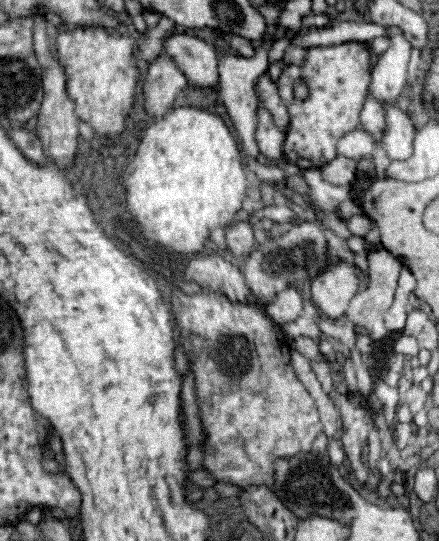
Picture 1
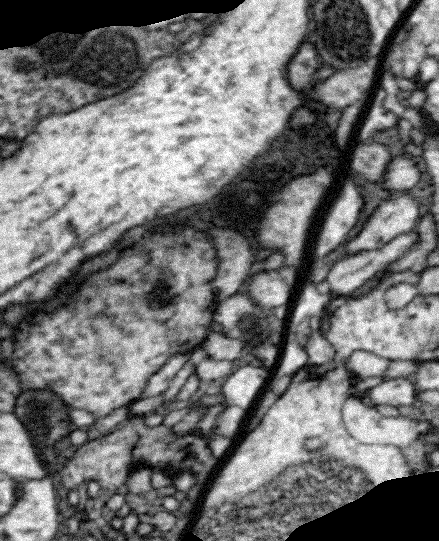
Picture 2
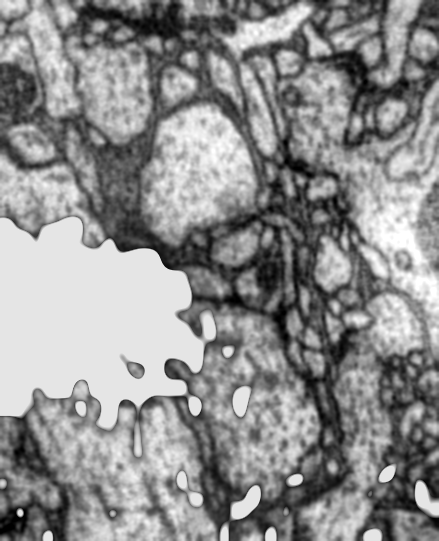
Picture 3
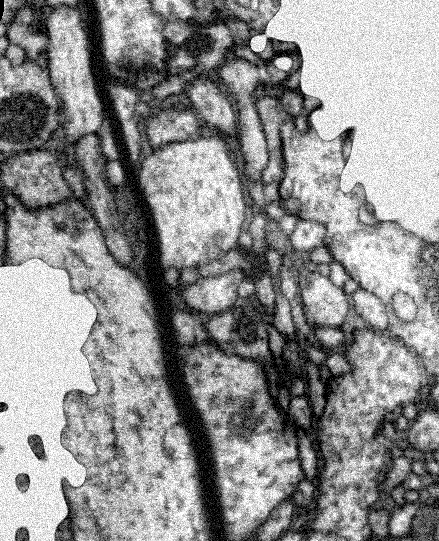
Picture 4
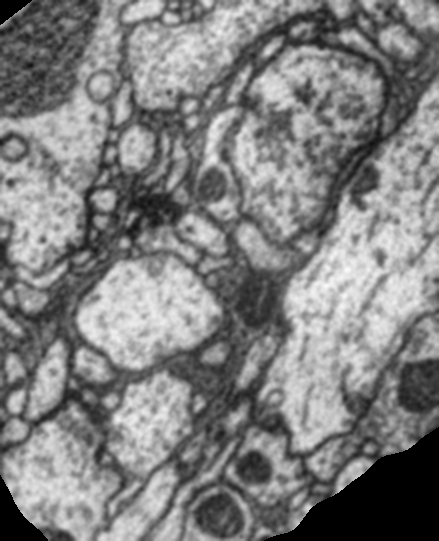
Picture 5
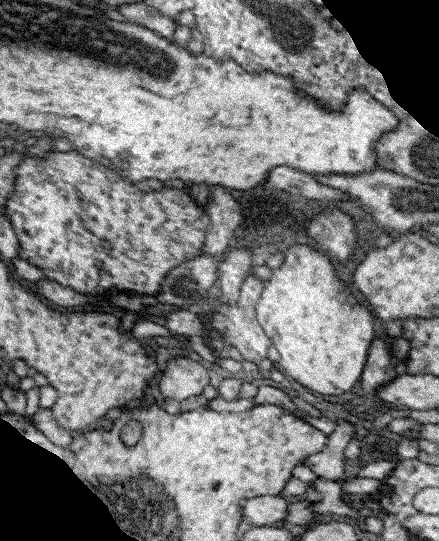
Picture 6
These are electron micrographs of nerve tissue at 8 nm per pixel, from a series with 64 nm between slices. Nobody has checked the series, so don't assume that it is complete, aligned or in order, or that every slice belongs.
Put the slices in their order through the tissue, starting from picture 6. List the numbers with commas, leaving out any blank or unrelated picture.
6, 5, 4, 3, 2, 1

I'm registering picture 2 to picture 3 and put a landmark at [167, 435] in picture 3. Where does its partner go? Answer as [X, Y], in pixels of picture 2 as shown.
[51, 265]

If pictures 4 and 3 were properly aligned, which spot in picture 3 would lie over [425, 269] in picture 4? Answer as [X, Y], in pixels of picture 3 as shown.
[422, 227]

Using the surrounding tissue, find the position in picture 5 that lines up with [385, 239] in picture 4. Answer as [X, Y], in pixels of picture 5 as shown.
[57, 140]

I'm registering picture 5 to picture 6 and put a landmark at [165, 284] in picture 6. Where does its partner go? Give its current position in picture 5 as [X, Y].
[224, 167]

